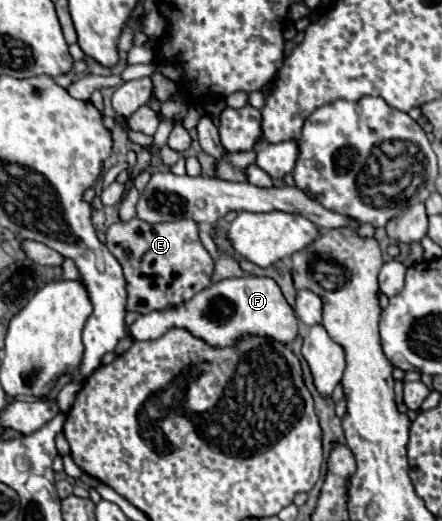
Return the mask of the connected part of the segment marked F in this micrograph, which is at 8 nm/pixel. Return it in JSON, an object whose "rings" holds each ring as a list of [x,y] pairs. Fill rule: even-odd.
{"rings":[[[256,275],[222,279],[218,283],[212,283],[208,289],[202,289],[200,293],[196,293],[196,297],[192,297],[192,301],[180,307],[140,315],[130,325],[130,337],[138,341],[156,339],[170,327],[188,329],[192,335],[208,341],[208,345],[232,345],[232,341],[240,341],[240,337],[244,337],[246,333],[272,337],[282,343],[292,343],[300,335],[300,319],[280,293],[276,281]]]}

